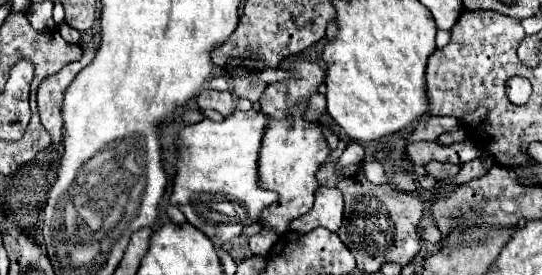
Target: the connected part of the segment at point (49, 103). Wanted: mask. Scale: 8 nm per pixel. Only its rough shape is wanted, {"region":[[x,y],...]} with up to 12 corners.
{"region":[[85,50],[79,62],[47,76],[37,90],[43,128],[61,142],[63,92],[95,56]]}

